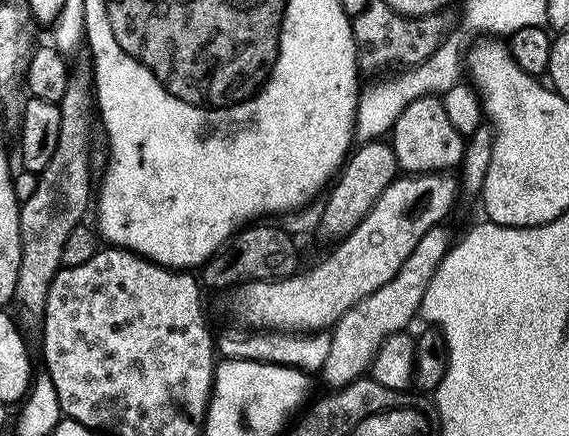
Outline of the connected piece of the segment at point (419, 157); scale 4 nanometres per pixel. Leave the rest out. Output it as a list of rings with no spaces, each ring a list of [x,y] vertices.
[[[434,94],[431,96],[420,96],[395,118],[395,126],[391,133],[391,143],[397,155],[397,167],[402,173],[412,174],[414,172],[447,172],[456,169],[463,158],[466,137],[459,134],[459,130],[447,118],[447,110],[443,106],[441,96]]]

